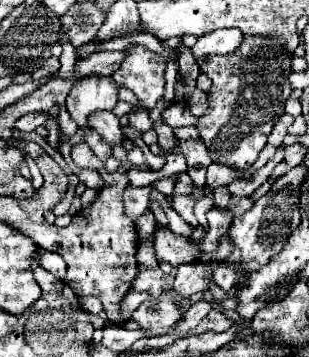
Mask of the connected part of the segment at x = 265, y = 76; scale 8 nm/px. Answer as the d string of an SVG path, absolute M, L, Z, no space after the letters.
M244 36L240 48L226 56L208 56L200 66L208 74L214 86L208 92L210 106L198 120L200 136L210 154L216 154L216 162L226 164L236 170L250 170L256 162L260 150L266 146L272 126L284 114L284 102L288 100L292 88L288 84L290 58L280 40L252 38Z

